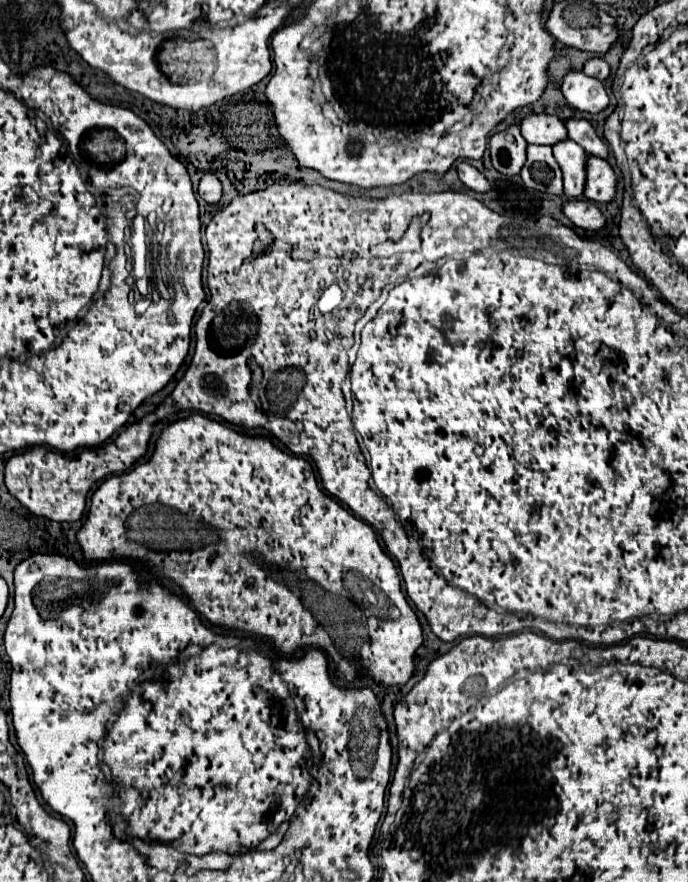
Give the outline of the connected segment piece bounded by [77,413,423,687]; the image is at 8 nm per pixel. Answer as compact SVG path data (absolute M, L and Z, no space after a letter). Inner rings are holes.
M191 413L189 417L177 419L169 423L153 449L149 461L139 463L133 471L111 475L105 479L91 497L91 509L83 527L77 531L77 541L83 549L85 561L105 561L105 559L139 559L149 557L145 561L151 575L155 575L163 583L175 583L183 589L183 595L189 599L189 605L205 617L211 625L231 631L245 631L253 635L263 635L273 641L275 649L293 655L301 647L321 649L327 657L335 663L335 671L339 681L345 685L355 685L359 679L373 679L377 685L405 685L415 671L415 651L423 645L423 629L413 611L407 603L405 595L401 593L401 577L393 559L382 549L377 541L375 531L362 519L351 515L343 509L335 499L321 491L315 471L311 463L299 455L283 453L269 437L263 435L245 435L239 433L225 423L213 421L201 413ZM253 579L255 583L249 587L247 581Z

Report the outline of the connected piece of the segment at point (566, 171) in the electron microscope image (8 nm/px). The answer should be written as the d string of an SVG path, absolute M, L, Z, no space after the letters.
M559 141L553 145L553 157L563 171L565 193L569 199L579 199L585 187L585 151L575 141Z

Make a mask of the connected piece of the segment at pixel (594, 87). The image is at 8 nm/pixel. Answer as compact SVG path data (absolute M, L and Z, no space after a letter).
M569 71L563 77L561 93L567 103L579 111L599 113L609 105L609 95L599 79L585 75L583 71Z

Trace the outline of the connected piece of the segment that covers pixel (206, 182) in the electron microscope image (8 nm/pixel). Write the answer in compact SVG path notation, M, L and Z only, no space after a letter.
M203 173L199 181L199 195L207 203L217 203L221 199L221 181L217 179L215 173Z

